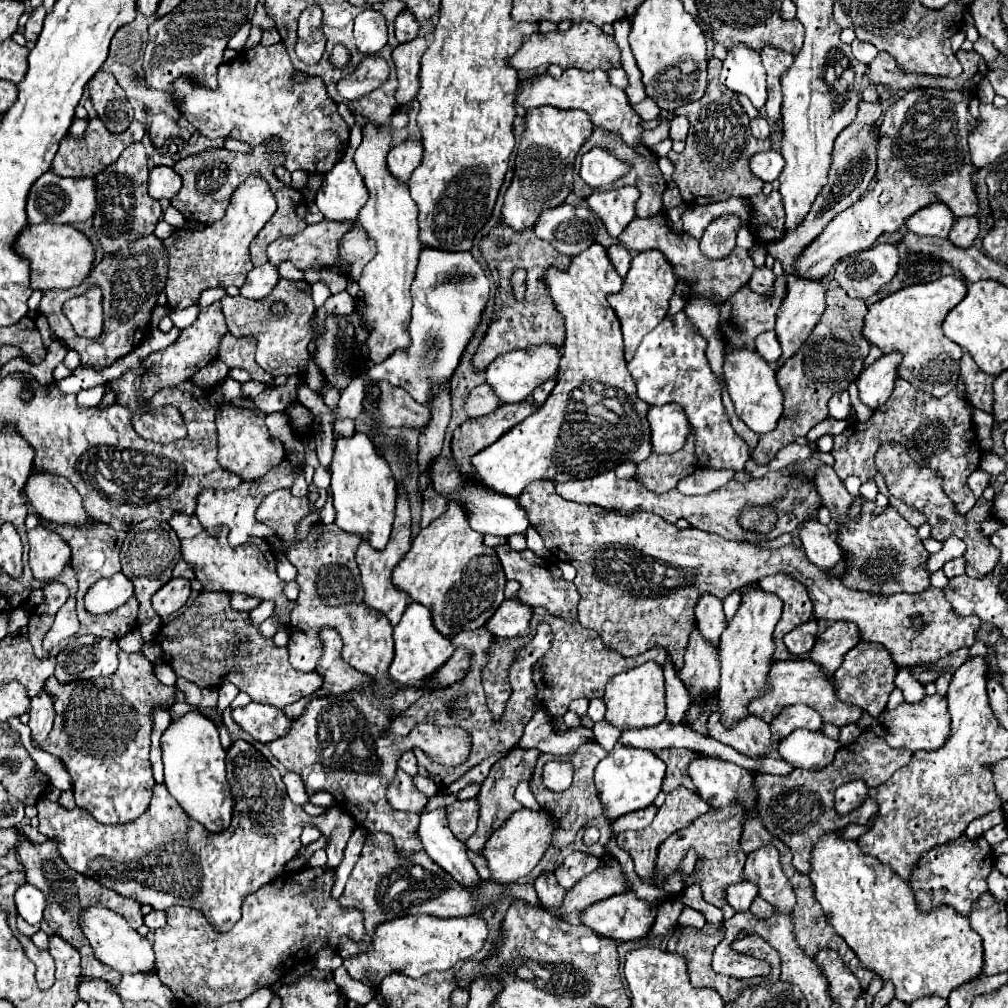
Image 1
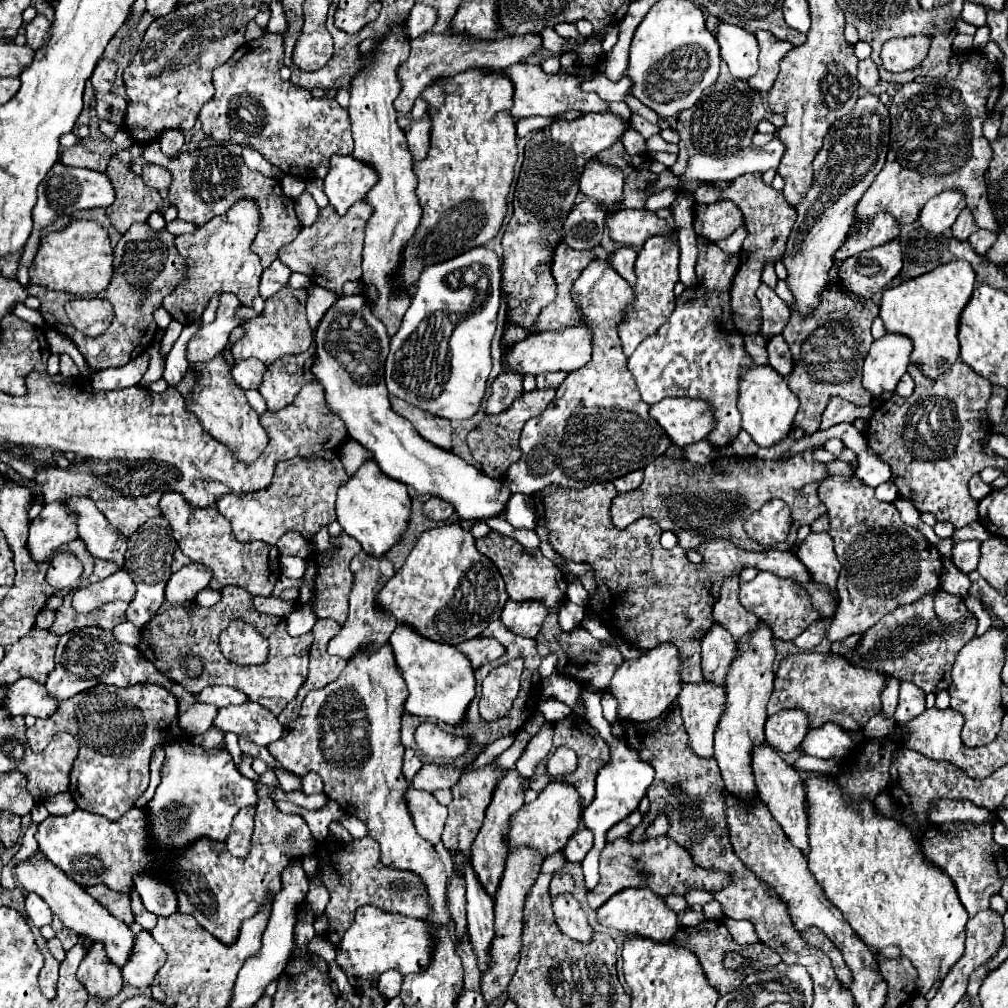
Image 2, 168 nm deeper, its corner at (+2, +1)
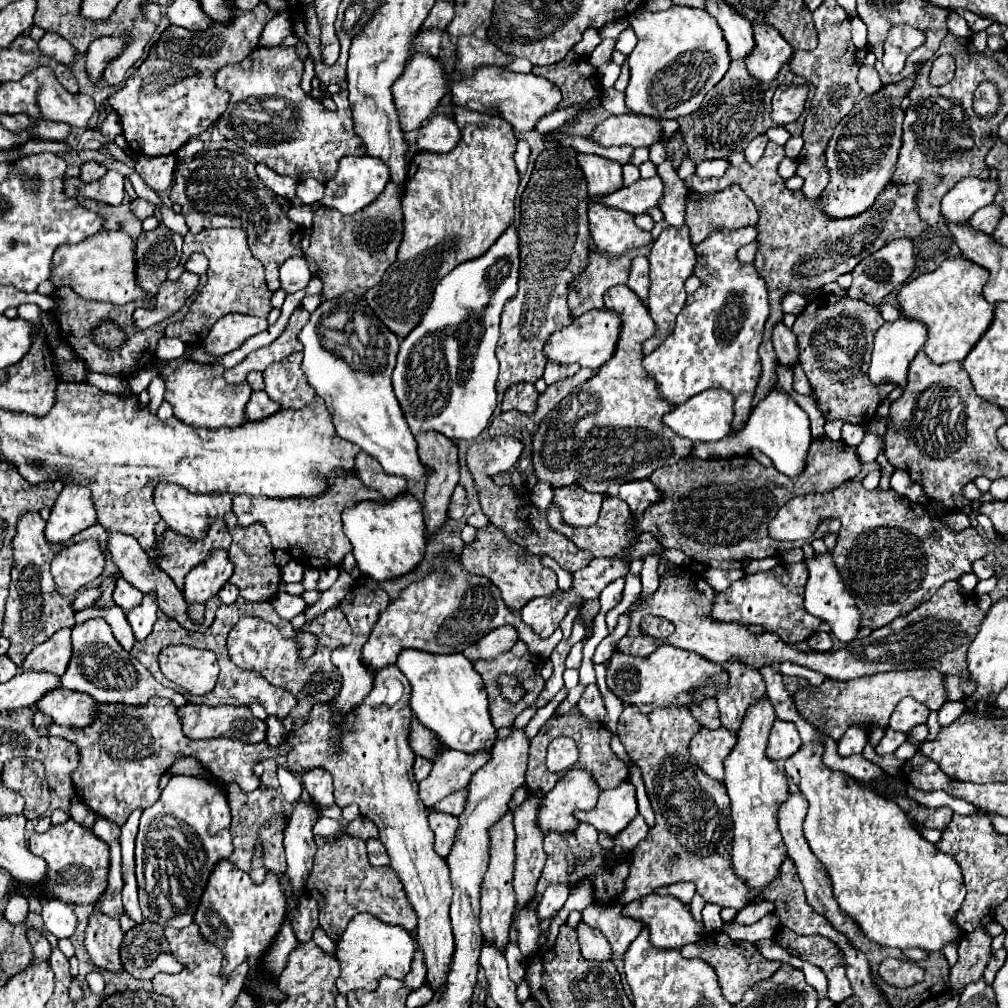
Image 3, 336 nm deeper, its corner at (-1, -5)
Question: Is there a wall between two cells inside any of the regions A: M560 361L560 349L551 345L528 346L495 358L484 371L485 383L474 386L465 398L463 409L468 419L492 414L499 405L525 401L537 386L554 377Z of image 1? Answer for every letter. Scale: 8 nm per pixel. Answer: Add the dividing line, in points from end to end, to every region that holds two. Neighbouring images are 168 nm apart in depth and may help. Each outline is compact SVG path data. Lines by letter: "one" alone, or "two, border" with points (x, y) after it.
A: two, border (485, 383), (490, 386), (500, 404)

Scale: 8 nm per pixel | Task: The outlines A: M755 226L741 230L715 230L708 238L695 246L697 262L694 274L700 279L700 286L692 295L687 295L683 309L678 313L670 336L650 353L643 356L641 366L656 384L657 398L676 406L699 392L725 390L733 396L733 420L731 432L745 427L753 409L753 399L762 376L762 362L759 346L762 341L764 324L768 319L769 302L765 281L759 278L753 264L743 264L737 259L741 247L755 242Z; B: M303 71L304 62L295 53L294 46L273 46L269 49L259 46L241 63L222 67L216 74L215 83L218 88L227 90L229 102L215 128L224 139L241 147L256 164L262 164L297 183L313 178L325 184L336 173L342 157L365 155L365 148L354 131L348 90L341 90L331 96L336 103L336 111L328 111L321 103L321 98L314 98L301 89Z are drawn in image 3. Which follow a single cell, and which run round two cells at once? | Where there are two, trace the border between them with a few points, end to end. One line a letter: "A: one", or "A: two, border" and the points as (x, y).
A: one
B: one

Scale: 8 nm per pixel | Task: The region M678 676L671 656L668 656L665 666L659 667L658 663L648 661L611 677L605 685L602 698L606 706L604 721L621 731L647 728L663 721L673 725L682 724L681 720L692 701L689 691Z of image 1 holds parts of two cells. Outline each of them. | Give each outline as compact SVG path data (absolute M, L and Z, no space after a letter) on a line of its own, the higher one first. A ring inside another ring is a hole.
M671 656L667 657L665 666L662 666L665 680L665 711L666 722L670 724L682 724L683 716L692 701L689 691L683 681L678 677L678 670L674 666Z
M648 661L636 668L611 677L605 685L603 702L606 706L604 721L621 731L655 726L666 719L665 680L658 663Z

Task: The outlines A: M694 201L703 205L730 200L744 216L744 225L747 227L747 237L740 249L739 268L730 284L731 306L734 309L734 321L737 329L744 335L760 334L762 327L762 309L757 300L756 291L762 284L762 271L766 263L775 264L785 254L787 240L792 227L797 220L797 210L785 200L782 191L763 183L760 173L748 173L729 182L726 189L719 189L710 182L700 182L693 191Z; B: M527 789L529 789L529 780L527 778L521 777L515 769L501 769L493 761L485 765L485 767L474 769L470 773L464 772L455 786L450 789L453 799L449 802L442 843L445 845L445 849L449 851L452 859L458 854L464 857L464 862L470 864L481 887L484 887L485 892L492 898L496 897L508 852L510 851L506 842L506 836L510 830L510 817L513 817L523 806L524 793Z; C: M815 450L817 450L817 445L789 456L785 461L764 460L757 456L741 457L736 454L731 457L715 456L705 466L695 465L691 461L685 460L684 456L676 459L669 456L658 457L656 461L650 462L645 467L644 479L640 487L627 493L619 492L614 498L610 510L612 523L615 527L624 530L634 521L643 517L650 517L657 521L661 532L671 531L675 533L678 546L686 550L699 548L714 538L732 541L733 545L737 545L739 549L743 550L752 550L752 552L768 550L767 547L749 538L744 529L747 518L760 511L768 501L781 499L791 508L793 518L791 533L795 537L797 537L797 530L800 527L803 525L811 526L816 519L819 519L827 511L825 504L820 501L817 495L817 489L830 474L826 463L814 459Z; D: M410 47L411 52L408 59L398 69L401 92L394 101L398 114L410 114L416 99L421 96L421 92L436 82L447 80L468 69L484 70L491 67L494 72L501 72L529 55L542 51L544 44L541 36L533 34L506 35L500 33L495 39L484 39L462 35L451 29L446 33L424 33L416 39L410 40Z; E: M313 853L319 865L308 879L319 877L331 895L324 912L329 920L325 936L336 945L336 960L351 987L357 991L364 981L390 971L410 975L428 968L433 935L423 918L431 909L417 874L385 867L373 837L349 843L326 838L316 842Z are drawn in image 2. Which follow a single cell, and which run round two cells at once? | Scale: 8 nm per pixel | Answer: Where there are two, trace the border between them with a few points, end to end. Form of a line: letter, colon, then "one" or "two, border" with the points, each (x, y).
A: one
B: two, border (508, 770), (496, 785), (490, 802), (486, 806), (482, 823), (471, 845), (469, 862)
C: one
D: one
E: two, border (422, 919), (389, 913), (372, 904), (363, 904), (354, 913), (352, 923), (338, 945)

